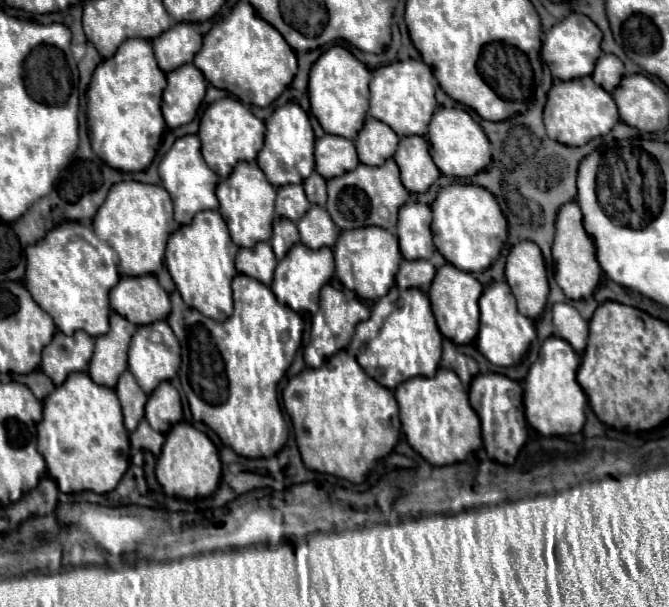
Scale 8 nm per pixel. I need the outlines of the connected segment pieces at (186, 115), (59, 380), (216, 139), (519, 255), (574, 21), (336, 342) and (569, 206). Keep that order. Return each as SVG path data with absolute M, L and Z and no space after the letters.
M192 63L174 69L168 75L168 87L162 95L162 113L166 125L176 129L190 123L206 93L206 79Z
M58 331L52 343L42 351L40 369L54 381L54 385L62 385L70 373L86 373L92 351L94 337L84 331L76 331L70 337Z
M232 97L218 99L206 107L206 111L200 119L198 137L202 141L202 157L216 175L226 179L226 175L230 175L230 171L236 167L236 163L240 163L240 161L254 163L256 161L256 155L264 143L264 131L266 131L264 121L260 121L238 99L232 99Z
M520 241L508 253L506 281L518 301L518 311L536 319L546 305L548 277L542 251L532 241Z
M570 13L566 19L556 23L546 33L542 41L542 61L548 65L552 75L562 81L592 75L594 63L600 55L600 43L602 43L602 31L596 27L596 23L582 13Z
M332 285L322 287L322 295L320 295L320 311L314 315L311 323L310 342L308 347L304 349L304 361L310 367L320 367L328 357L332 357L334 353L338 353L340 349L346 349L350 337L354 335L354 327L360 321L366 321L370 317L370 309L358 301L358 299L348 299L343 291L334 289Z
M572 201L560 207L558 219L556 219L556 237L552 245L552 257L556 261L556 281L566 293L568 299L588 299L592 297L596 285L600 283L600 265L594 255L594 243L590 235L584 231L582 223L582 211L580 207Z

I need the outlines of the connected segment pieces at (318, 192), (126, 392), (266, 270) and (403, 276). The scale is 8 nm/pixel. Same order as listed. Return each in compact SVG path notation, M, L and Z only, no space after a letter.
M316 171L304 181L304 189L306 189L306 197L312 205L326 205L326 179L322 175L318 175Z
M124 371L120 375L120 381L116 385L116 395L122 405L124 413L124 425L128 431L134 431L138 427L140 419L144 417L144 405L146 405L146 393L138 387L134 375L130 371Z
M258 243L252 249L240 249L236 257L236 269L242 275L250 275L252 279L258 279L260 283L270 285L274 277L276 257L270 247L270 243Z
M416 259L416 261L402 261L400 271L396 275L396 285L400 289L422 289L428 291L432 279L434 279L434 267L426 259Z

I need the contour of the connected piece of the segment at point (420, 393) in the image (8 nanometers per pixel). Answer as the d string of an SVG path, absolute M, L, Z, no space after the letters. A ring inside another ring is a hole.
M438 369L434 377L414 377L396 387L399 417L406 441L428 463L442 467L464 461L470 451L482 447L480 419L468 403L458 375L450 369ZM408 401L408 403L406 403Z

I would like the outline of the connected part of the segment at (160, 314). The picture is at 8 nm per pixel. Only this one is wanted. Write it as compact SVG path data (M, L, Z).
M154 275L122 277L110 291L110 307L134 325L150 325L168 317L170 299Z

